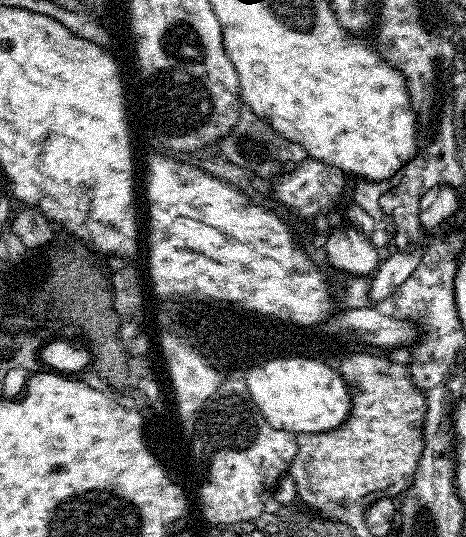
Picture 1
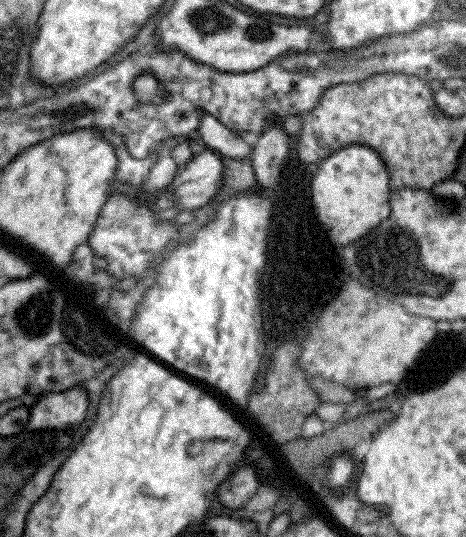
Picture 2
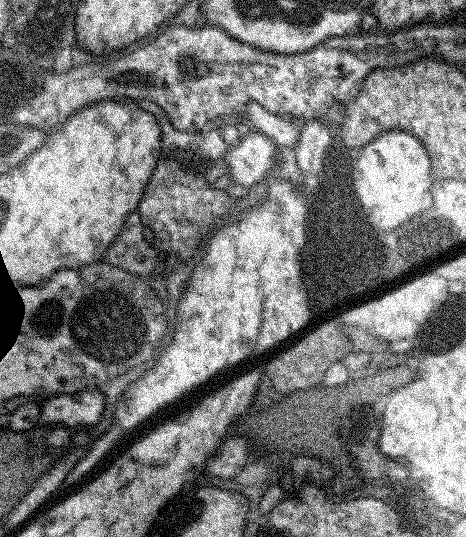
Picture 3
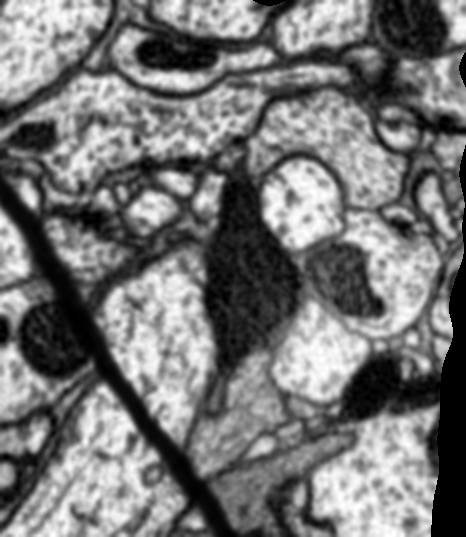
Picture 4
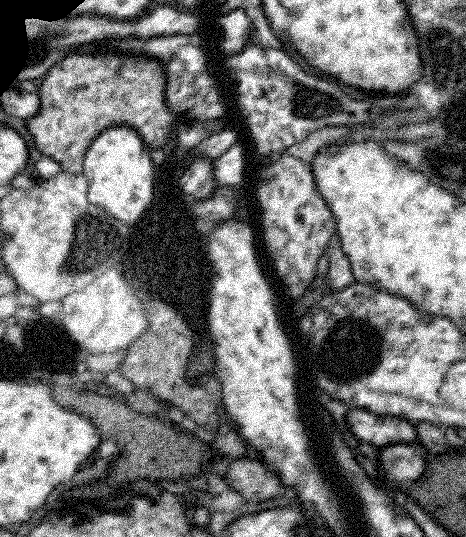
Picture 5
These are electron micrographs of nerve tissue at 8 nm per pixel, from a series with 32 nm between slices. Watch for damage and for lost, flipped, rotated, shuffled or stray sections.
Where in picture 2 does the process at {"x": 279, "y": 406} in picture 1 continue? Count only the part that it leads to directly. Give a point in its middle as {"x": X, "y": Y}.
{"x": 350, "y": 189}

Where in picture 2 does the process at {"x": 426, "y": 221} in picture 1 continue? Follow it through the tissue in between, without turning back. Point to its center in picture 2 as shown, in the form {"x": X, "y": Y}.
{"x": 146, "y": 87}

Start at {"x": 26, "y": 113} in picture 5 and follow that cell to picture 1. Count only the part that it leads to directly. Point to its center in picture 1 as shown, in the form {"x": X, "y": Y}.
{"x": 379, "y": 518}

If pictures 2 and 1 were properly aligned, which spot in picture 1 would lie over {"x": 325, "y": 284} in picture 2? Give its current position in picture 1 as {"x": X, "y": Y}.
{"x": 219, "y": 360}

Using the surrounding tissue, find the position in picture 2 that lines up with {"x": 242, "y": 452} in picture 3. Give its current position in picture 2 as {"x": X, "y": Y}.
{"x": 255, "y": 477}

